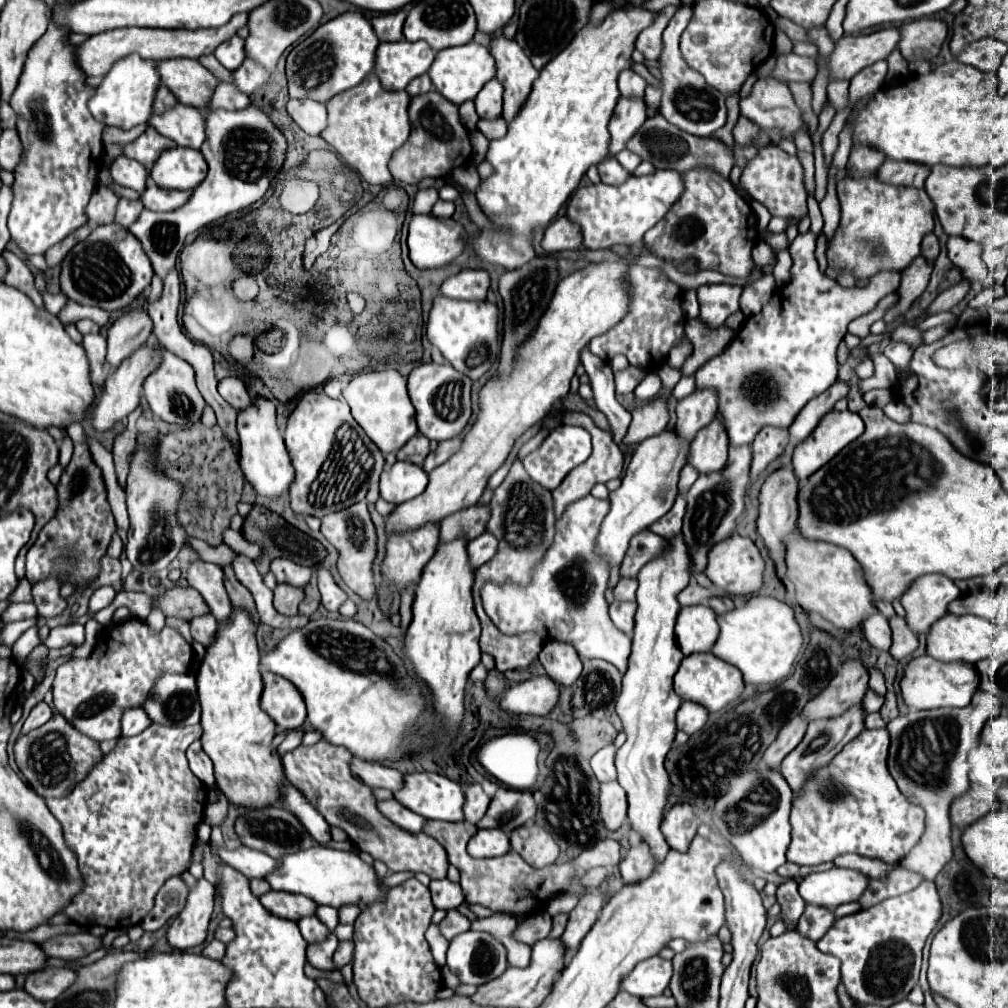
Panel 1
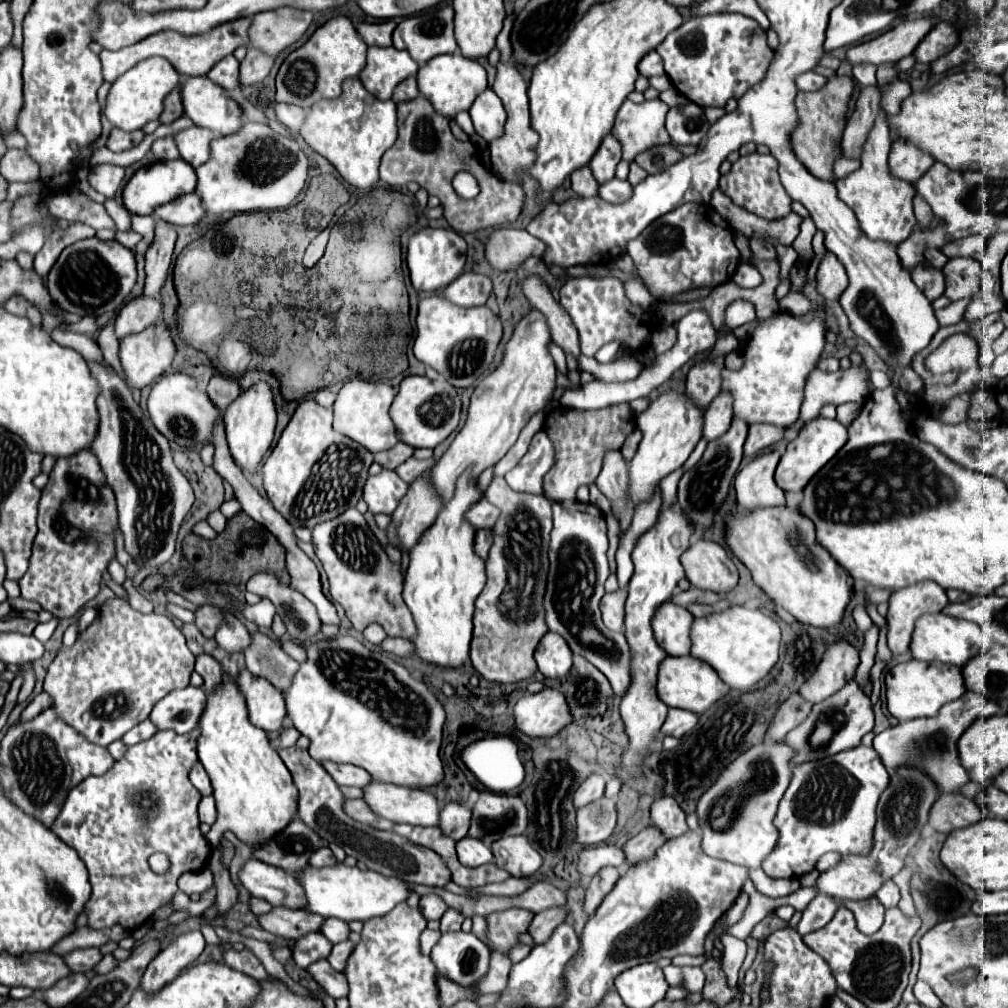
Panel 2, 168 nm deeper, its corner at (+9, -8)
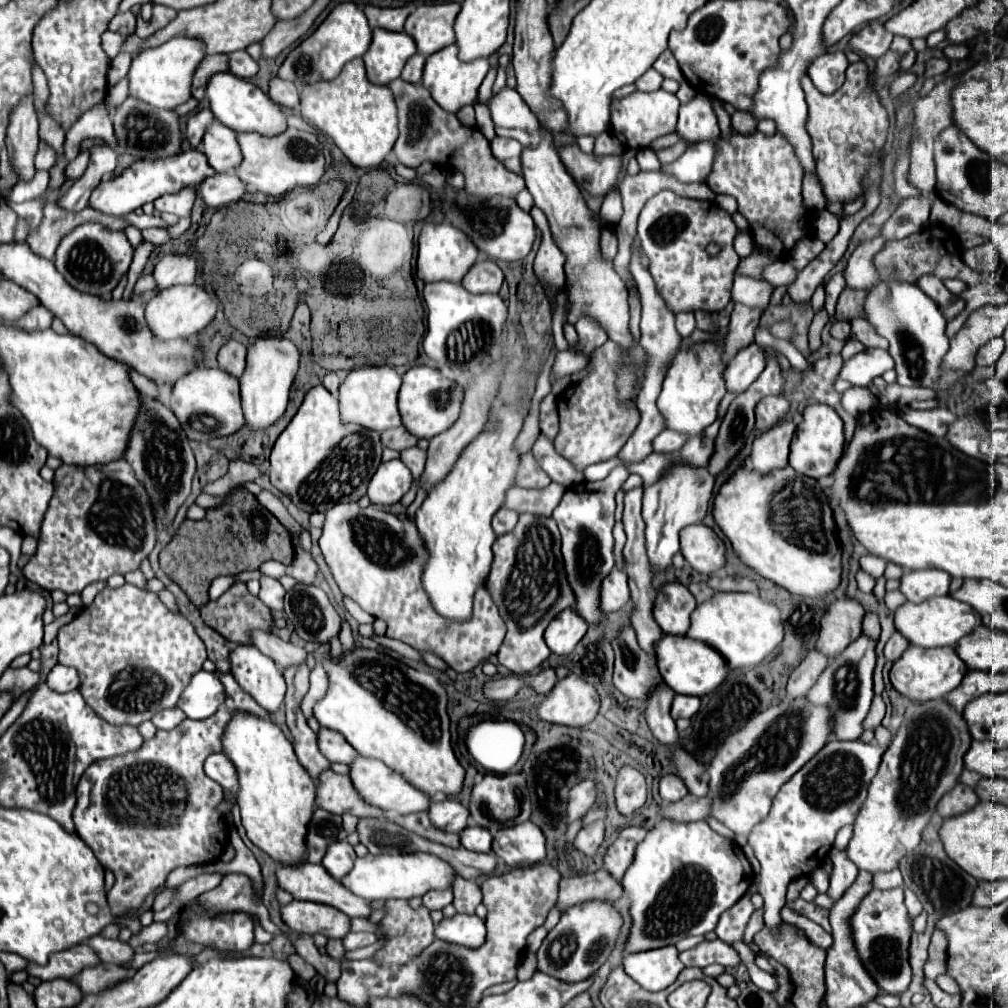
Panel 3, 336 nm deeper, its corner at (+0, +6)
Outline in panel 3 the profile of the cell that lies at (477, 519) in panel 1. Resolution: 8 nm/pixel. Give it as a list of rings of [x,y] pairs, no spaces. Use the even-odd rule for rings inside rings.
[[[550,483],[546,489],[522,489],[512,487],[506,491],[504,507],[514,509],[518,513],[542,513],[550,515],[558,501],[562,499],[566,487],[560,483]]]

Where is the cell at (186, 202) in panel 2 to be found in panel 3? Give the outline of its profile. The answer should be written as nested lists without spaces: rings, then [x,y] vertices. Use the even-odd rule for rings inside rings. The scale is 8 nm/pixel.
[[[216,173],[200,185],[196,185],[196,197],[200,197],[210,207],[224,207],[238,201],[244,195],[246,187],[234,173]]]

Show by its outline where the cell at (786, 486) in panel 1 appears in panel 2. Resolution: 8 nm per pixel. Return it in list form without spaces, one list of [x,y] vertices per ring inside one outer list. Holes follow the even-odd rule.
[[[767,451],[749,461],[735,477],[737,505],[741,509],[785,505],[785,493],[777,487],[773,473],[781,459],[779,451]]]

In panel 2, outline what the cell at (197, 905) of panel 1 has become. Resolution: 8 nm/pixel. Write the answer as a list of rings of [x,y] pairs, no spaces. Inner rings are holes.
[[[189,931],[173,939],[173,943],[163,949],[147,967],[139,987],[145,993],[157,993],[169,985],[185,967],[189,967],[205,949],[205,939],[201,931]]]

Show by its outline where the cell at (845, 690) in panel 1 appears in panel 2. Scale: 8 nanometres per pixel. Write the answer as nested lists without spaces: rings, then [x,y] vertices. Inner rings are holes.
[[[839,639],[825,649],[817,671],[813,671],[805,685],[801,685],[799,693],[811,703],[819,703],[831,697],[835,691],[839,691],[845,685],[845,681],[849,681],[855,675],[857,665],[859,651],[851,643]]]

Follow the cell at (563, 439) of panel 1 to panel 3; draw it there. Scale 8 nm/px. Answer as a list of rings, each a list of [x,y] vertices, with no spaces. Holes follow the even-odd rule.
[[[552,393],[548,397],[544,397],[544,401],[540,403],[540,431],[548,439],[554,439],[559,431],[556,397]]]

